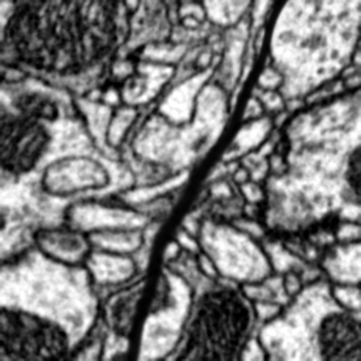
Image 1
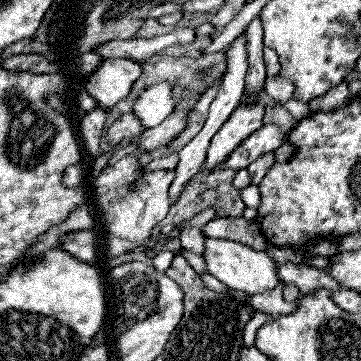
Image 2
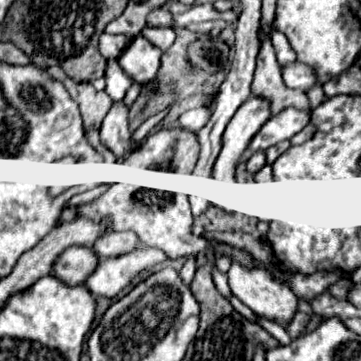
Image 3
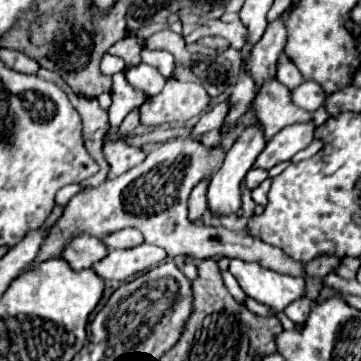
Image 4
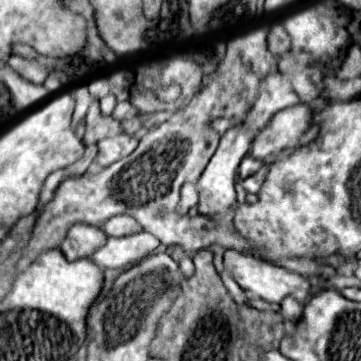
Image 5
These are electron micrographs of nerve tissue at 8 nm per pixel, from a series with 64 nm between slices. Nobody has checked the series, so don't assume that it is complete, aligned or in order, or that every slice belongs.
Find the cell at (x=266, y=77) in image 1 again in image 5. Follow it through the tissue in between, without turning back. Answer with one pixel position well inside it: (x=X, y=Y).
(x=310, y=84)

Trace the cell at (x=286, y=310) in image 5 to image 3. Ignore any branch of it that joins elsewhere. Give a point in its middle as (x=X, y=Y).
(x=296, y=329)

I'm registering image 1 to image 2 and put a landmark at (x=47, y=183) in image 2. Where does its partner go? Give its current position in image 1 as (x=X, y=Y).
(x=34, y=186)

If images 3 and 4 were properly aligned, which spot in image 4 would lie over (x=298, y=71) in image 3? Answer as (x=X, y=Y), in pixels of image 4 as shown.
(x=298, y=88)

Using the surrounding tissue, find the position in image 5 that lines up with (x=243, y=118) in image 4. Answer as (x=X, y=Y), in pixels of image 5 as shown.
(x=233, y=101)

